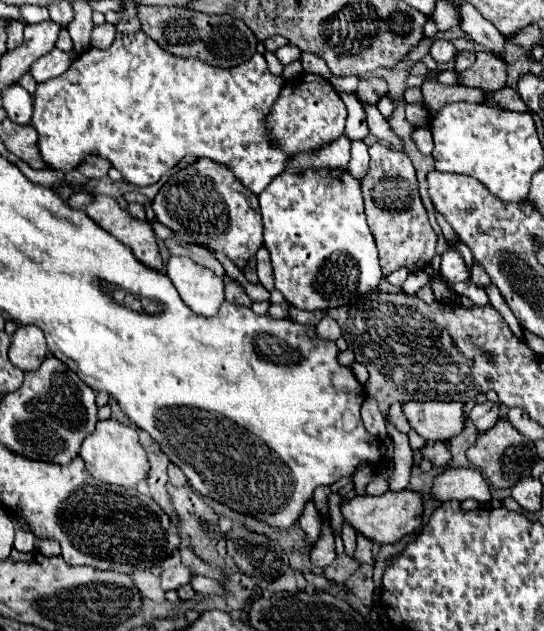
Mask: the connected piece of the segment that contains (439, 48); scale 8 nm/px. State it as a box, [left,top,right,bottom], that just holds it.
[430,38,454,62]

